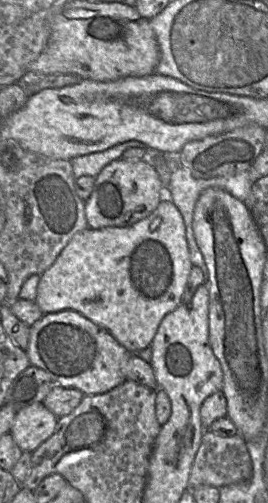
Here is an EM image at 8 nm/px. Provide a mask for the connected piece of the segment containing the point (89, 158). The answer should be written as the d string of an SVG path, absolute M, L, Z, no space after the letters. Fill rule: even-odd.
M129 140L101 152L80 155L71 160L74 178L77 179L81 176L96 177L106 165L122 158L124 151L131 147L144 148L147 150L147 154L153 152L142 142Z

